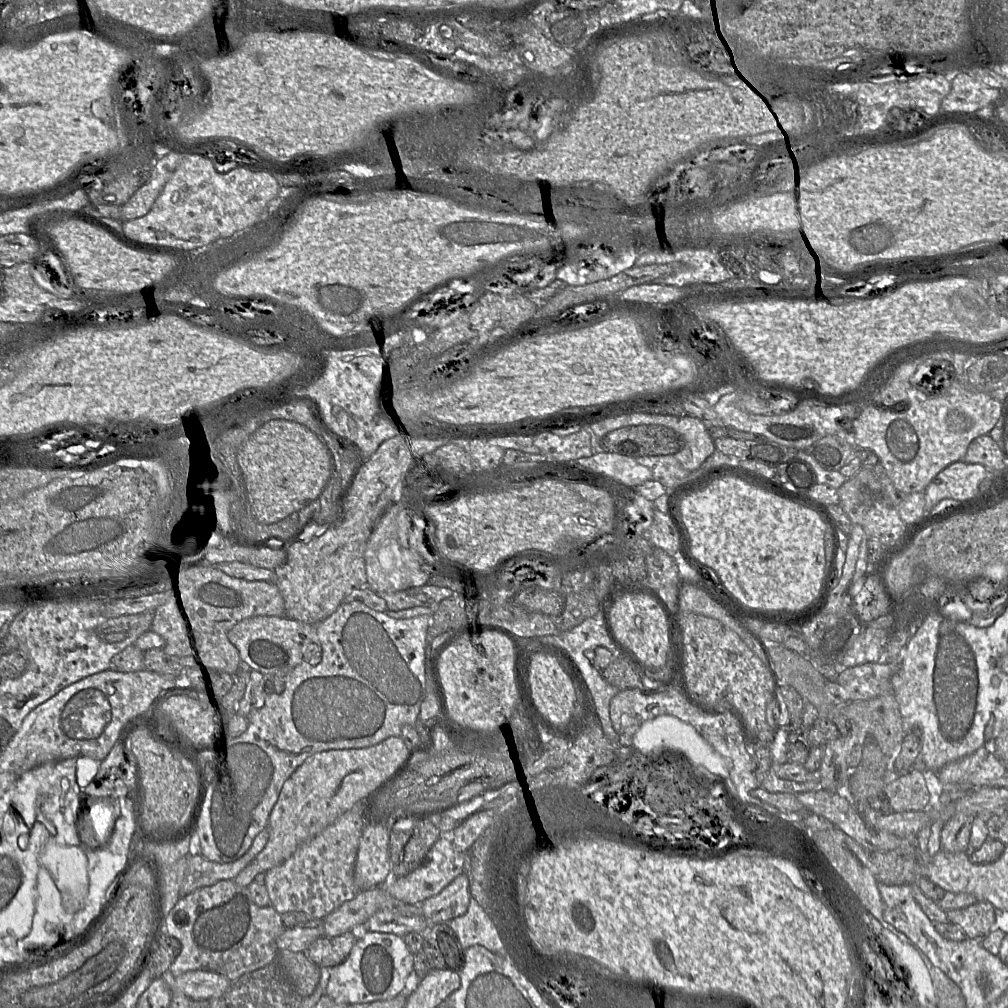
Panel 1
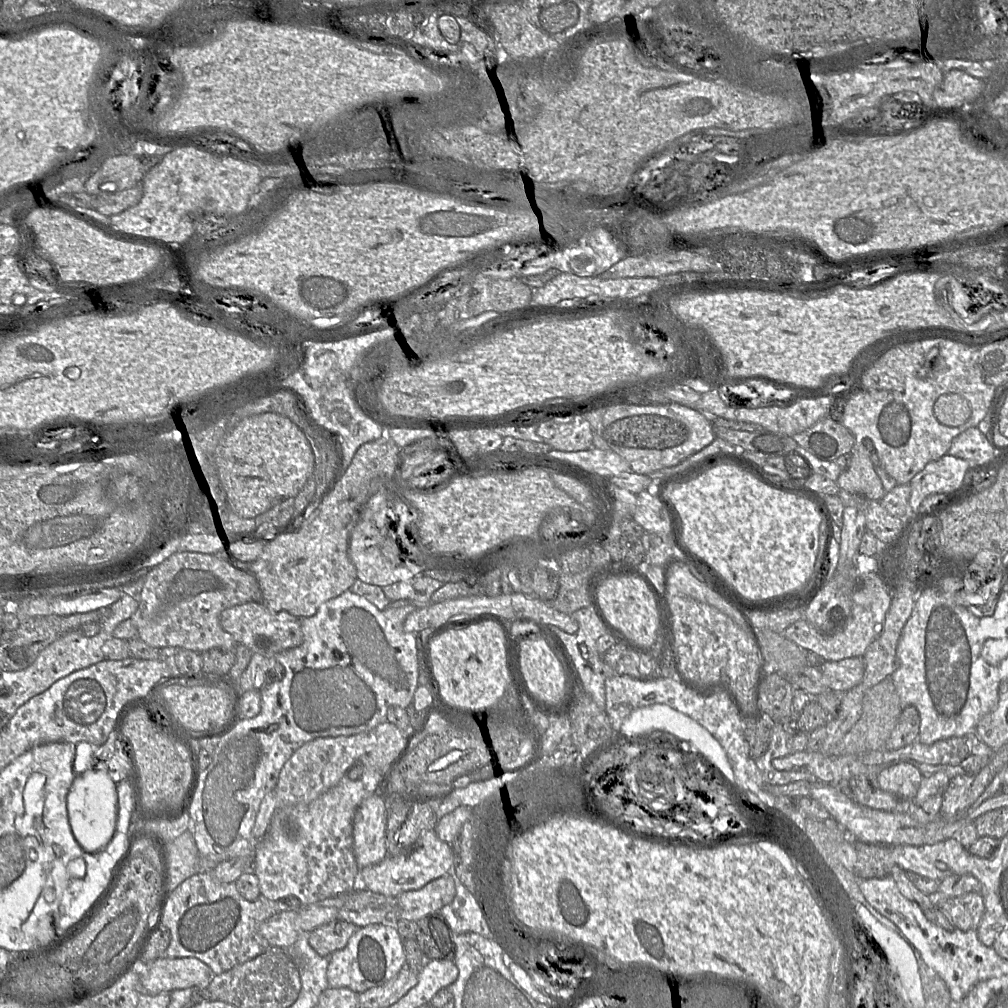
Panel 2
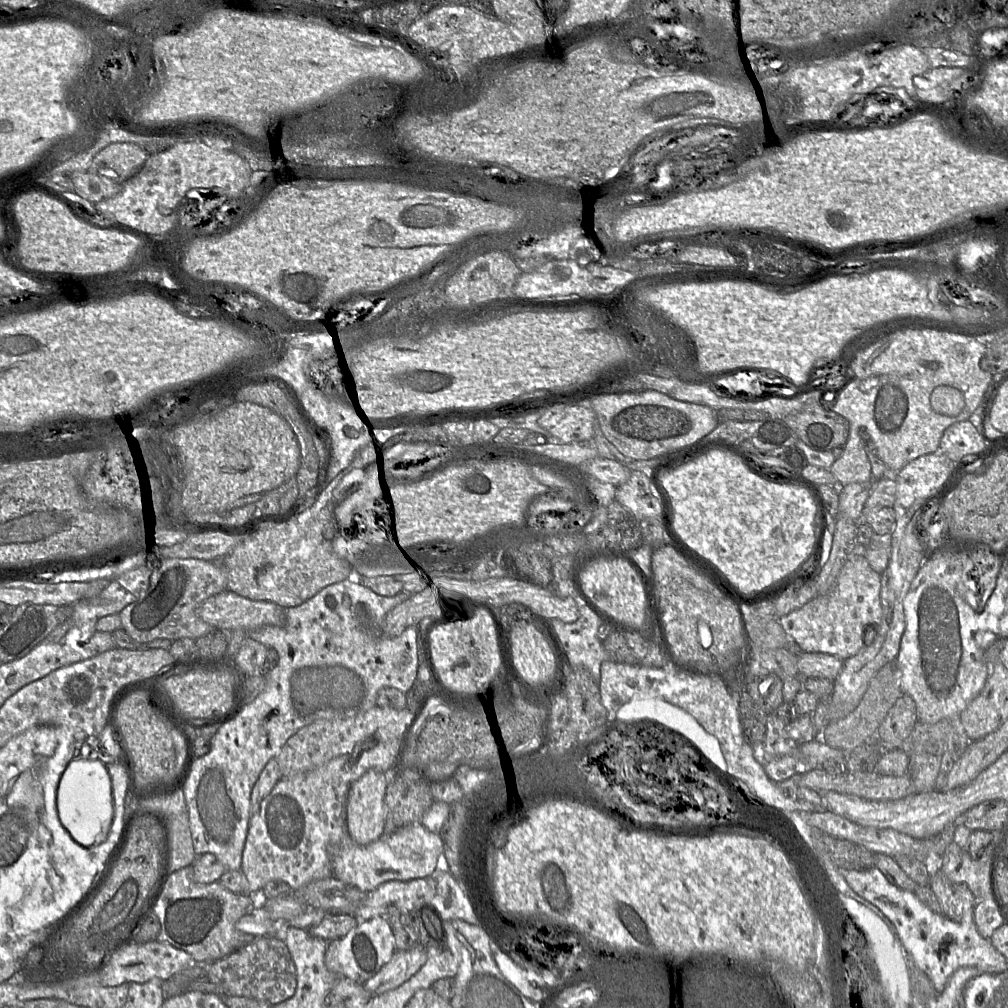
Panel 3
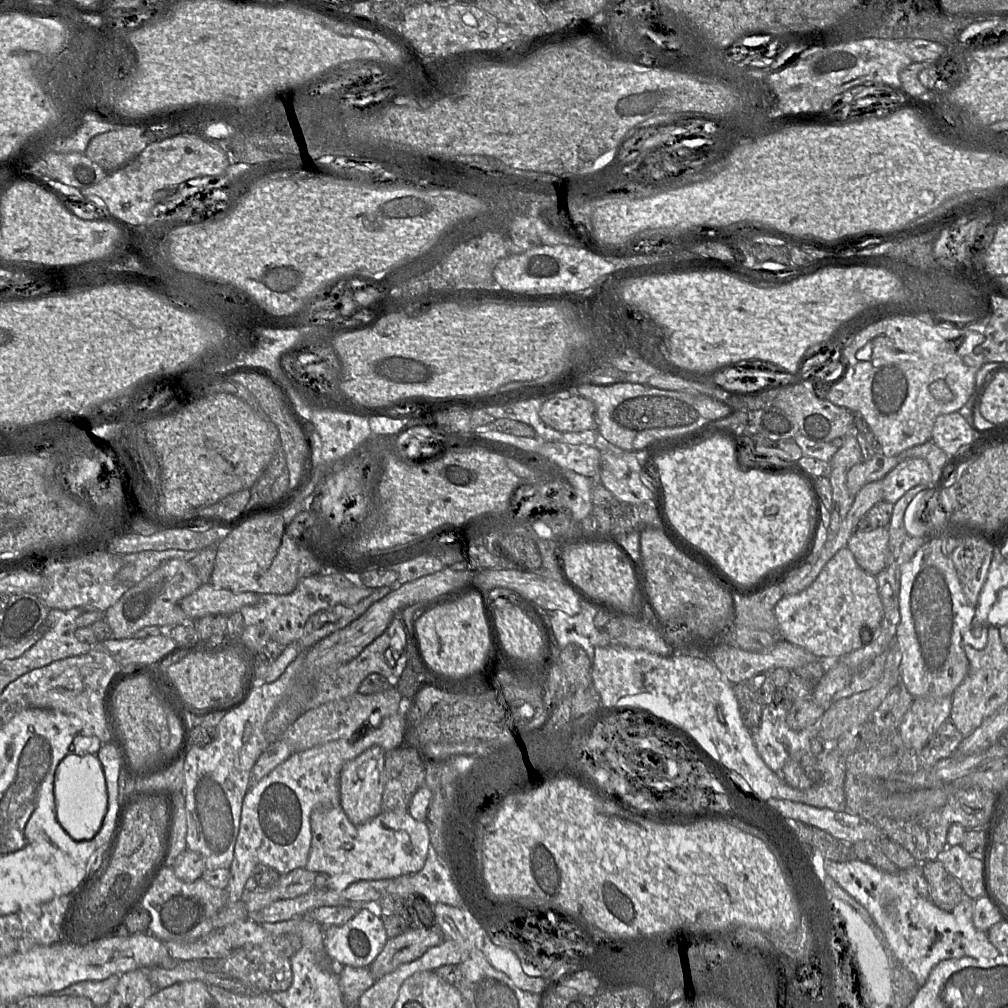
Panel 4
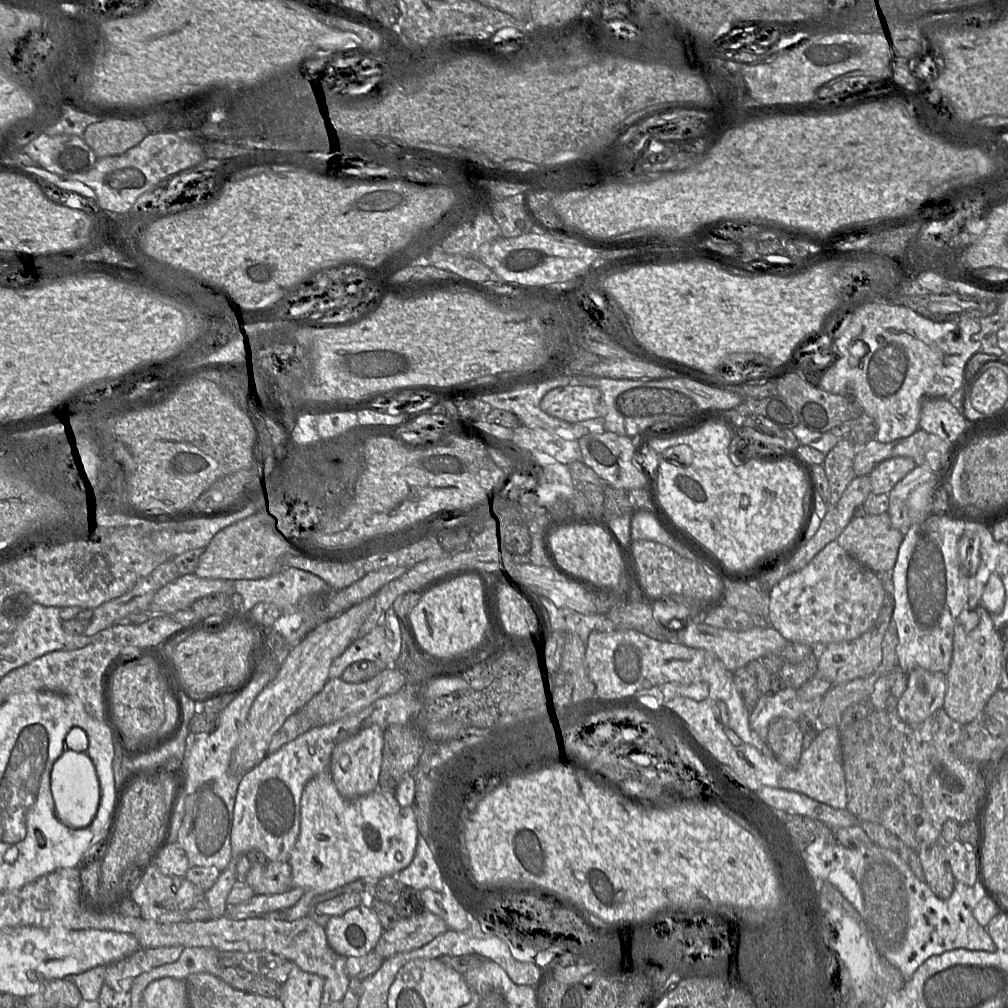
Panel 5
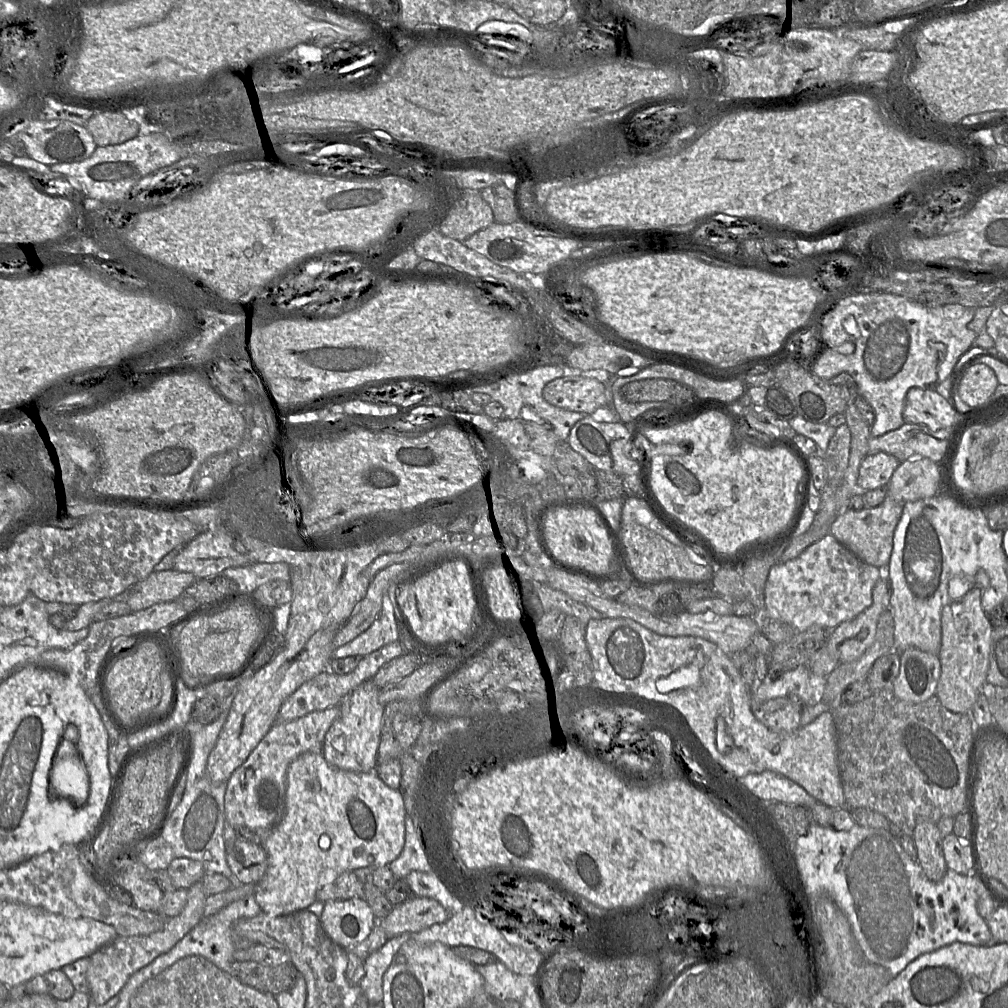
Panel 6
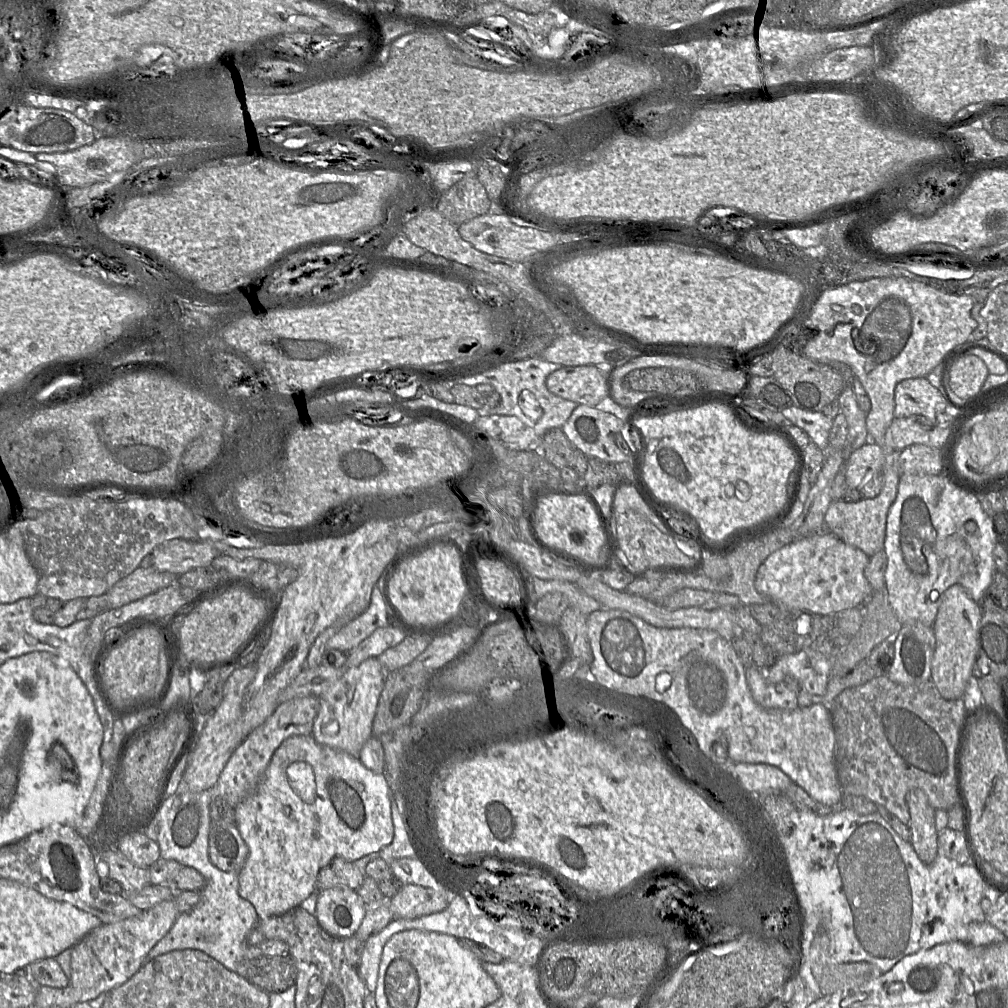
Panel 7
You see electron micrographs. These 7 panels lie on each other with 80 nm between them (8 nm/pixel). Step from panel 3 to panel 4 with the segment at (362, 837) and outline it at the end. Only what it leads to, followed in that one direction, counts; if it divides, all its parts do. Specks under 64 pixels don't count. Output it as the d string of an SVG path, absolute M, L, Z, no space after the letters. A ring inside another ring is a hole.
M375 746L362 752L342 768L339 780L340 805L354 825L362 825L382 812L382 794L385 782L385 752Z

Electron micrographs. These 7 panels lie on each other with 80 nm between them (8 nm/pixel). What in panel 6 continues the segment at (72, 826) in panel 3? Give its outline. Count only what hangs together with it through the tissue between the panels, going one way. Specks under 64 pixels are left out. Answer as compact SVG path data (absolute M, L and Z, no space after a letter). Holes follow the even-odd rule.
M72 750L65 752L65 757L58 757L50 773L50 787L52 793L58 797L71 801L77 807L86 804L90 792L90 780L84 763L77 754L70 755Z

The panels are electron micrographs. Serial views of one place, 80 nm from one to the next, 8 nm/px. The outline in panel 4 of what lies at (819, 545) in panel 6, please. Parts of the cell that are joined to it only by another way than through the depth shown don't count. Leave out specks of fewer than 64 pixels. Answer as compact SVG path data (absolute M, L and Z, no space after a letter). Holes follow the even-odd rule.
M841 548L826 563L816 580L804 591L782 597L774 607L774 614L781 637L800 647L820 660L838 660L864 646L861 630L869 628L873 634L879 629L883 619L883 605L874 575L866 572L856 561L851 551Z

